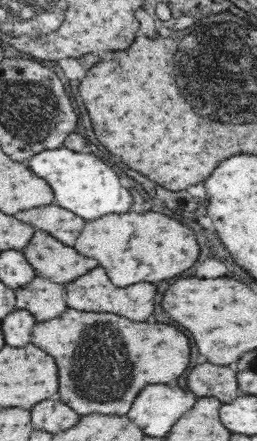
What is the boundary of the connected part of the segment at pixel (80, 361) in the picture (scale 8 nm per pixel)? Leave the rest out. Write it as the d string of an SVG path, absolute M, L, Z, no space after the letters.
M68 307L57 318L37 322L31 335L31 342L36 347L42 347L46 353L50 353L56 359L60 369L60 399L80 415L128 413L134 397L144 385L174 381L186 371L190 359L188 337L172 325L134 323L130 319L110 313L92 313L92 311L78 311Z

